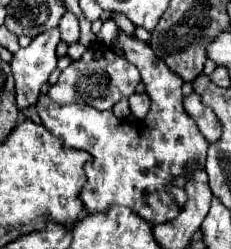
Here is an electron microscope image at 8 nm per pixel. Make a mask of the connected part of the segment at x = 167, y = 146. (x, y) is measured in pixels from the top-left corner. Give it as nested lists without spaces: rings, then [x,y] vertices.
[[[120,32],[118,44],[124,50],[124,58],[140,70],[146,94],[152,100],[152,108],[144,120],[120,120],[110,110],[100,112],[84,104],[56,104],[48,94],[40,94],[36,112],[42,124],[52,134],[60,136],[66,146],[92,154],[92,162],[84,166],[88,180],[80,192],[80,200],[88,214],[108,212],[112,206],[128,206],[142,220],[162,224],[176,218],[180,208],[166,184],[184,176],[186,170],[200,170],[206,160],[208,142],[200,134],[196,122],[184,112],[180,78],[176,78],[168,66],[152,54],[152,48],[138,38]]]

